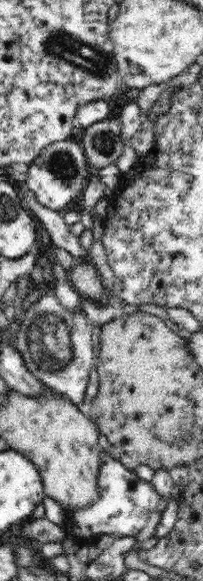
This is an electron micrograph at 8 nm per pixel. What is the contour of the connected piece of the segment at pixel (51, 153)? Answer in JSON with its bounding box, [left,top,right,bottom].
[25,139,89,212]

